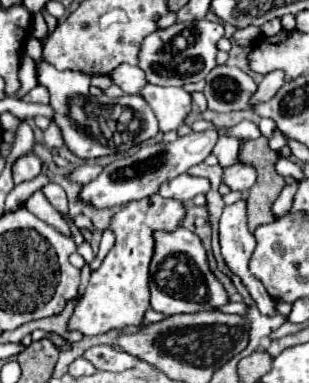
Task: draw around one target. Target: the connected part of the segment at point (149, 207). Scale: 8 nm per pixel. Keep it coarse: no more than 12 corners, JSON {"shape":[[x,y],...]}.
{"shape":[[159,194],[111,218],[115,246],[91,274],[67,330],[143,326],[155,230],[185,204]]}

